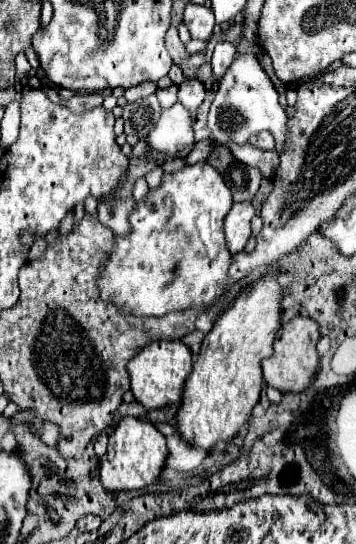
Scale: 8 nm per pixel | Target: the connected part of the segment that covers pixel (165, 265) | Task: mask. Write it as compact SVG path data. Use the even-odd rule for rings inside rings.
M206 162L186 166L174 174L164 174L160 188L150 190L150 194L142 202L136 202L130 214L132 234L116 236L112 258L98 282L102 300L114 302L126 314L136 316L162 316L172 310L186 310L204 304L212 306L224 294L224 284L228 280L232 256L224 240L222 222L230 208L232 194L228 186L224 184L222 176Z

